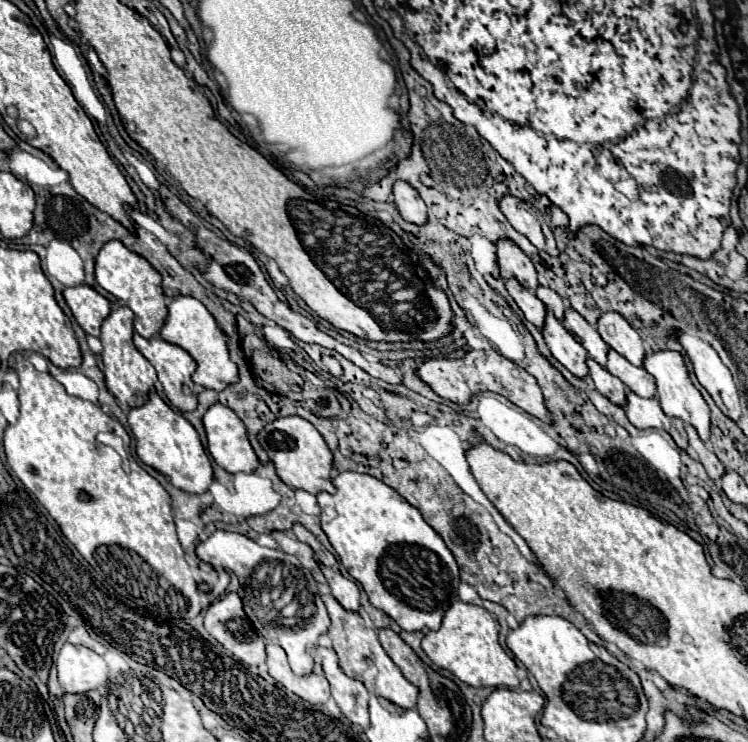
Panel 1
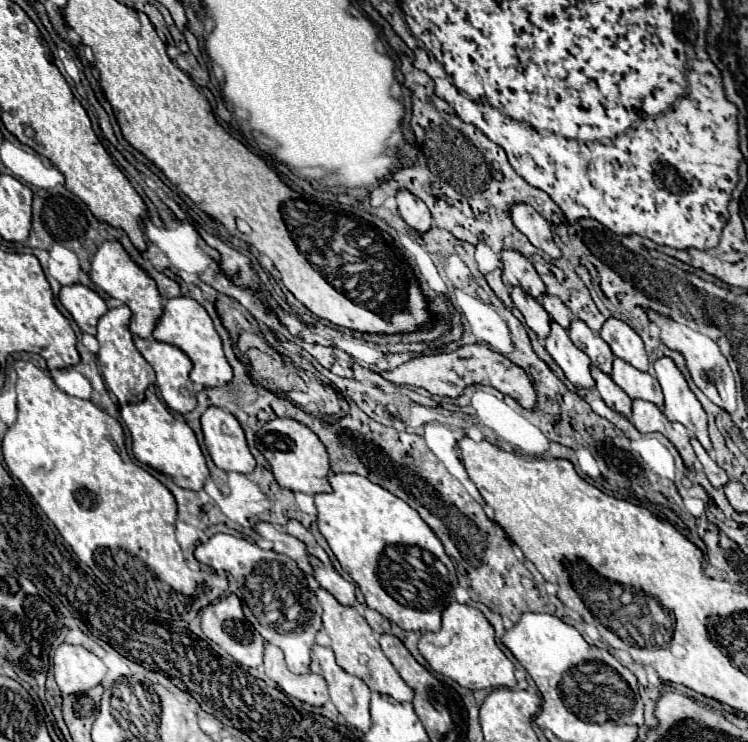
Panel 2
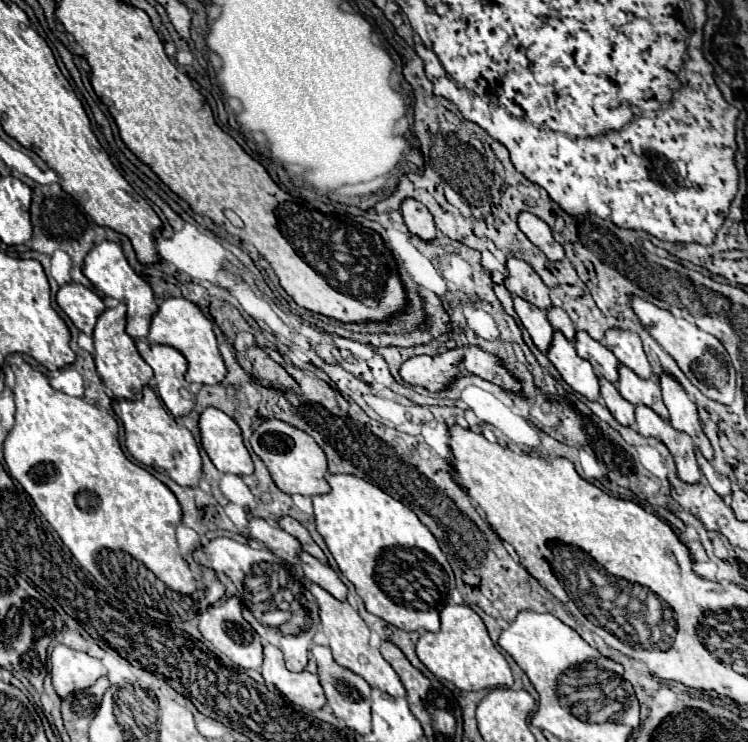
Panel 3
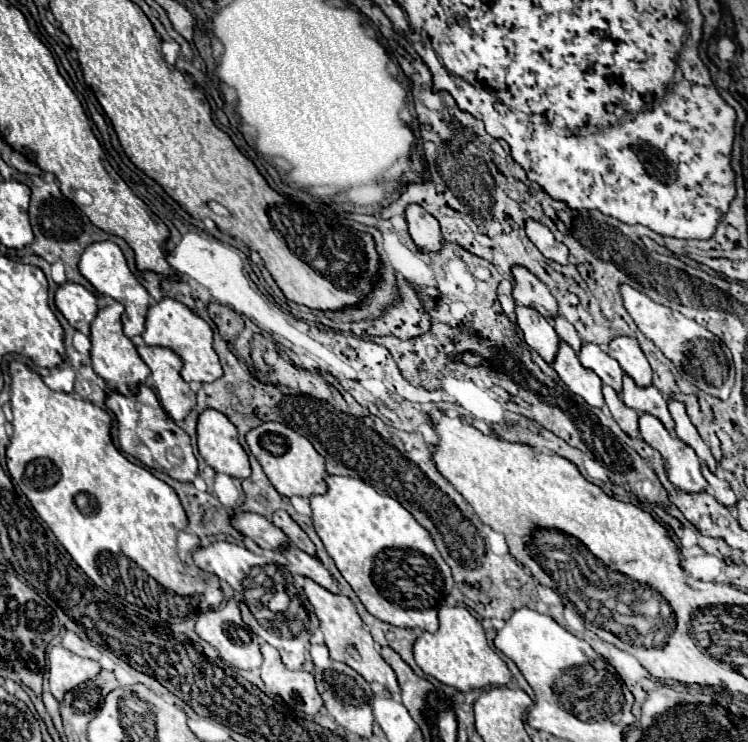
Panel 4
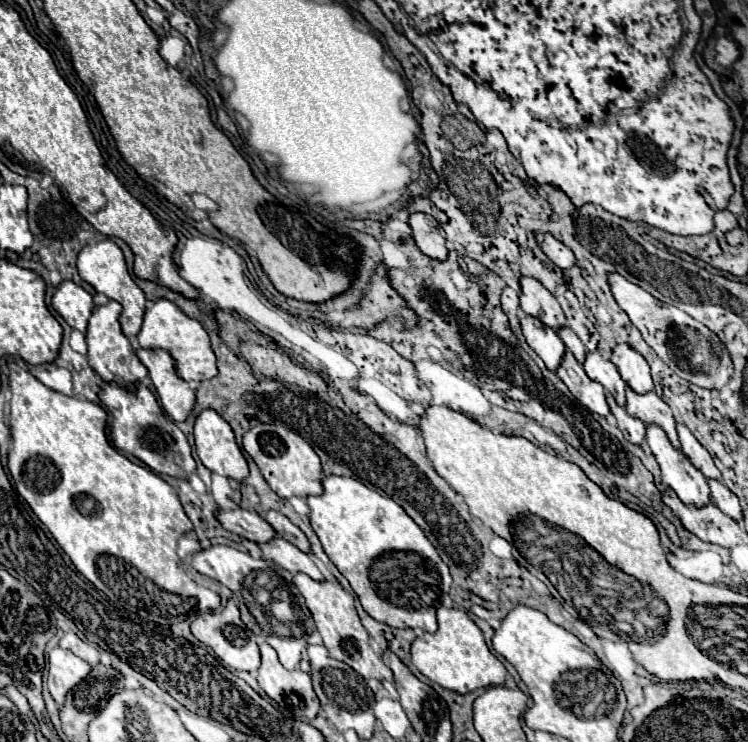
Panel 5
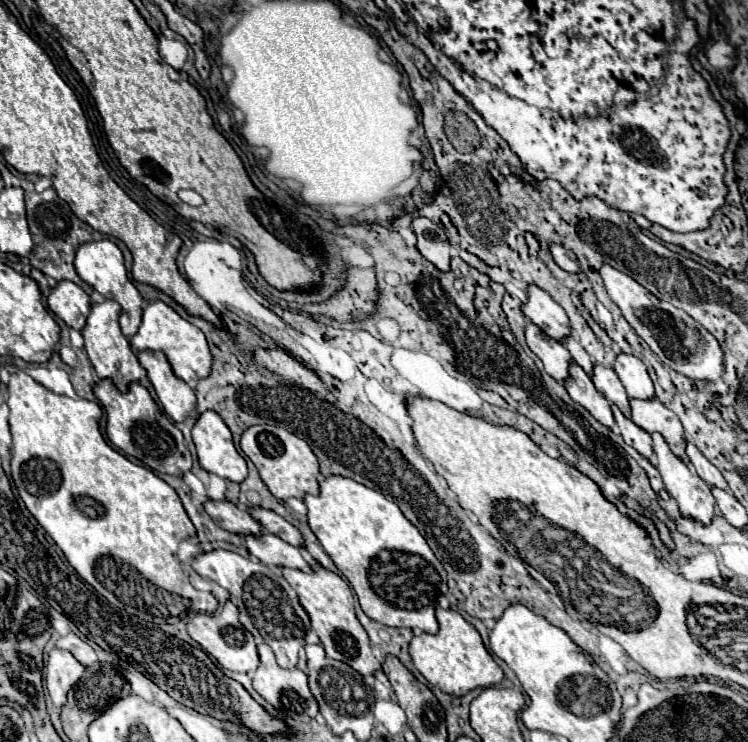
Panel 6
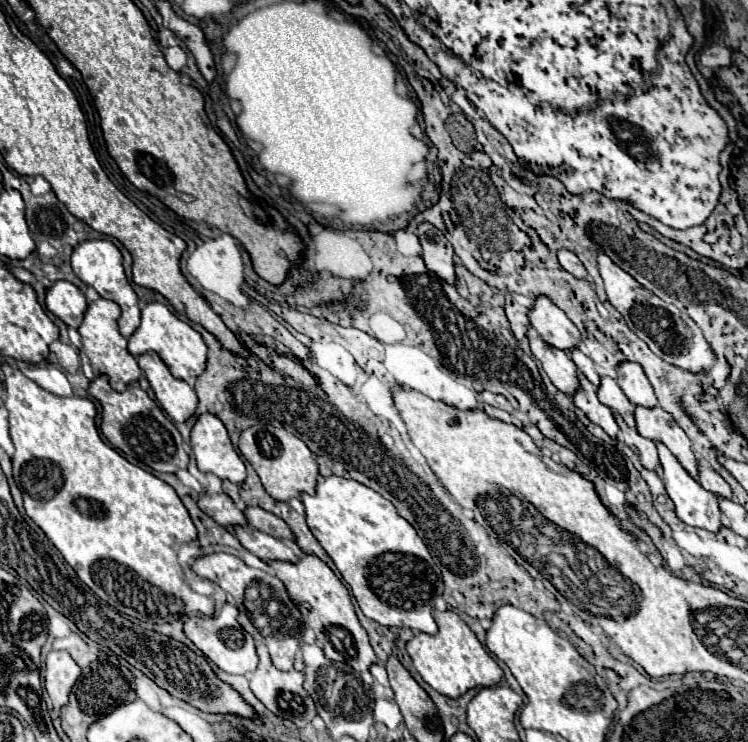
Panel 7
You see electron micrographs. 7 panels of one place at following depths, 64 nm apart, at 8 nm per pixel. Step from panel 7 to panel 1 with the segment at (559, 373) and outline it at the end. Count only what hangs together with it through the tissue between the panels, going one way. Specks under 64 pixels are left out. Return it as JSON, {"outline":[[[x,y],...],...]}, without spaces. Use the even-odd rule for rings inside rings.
{"outline":[[[504,280],[504,286],[506,286],[508,294],[516,300],[520,310],[524,312],[526,320],[532,322],[536,328],[542,328],[544,316],[546,316],[546,306],[536,298],[536,294],[530,292],[528,288],[522,288],[522,284],[518,284],[518,280]]]}

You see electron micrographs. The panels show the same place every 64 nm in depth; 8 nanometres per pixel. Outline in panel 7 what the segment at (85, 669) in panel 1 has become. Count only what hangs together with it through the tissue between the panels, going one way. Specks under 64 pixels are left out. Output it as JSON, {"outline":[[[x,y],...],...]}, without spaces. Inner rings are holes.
{"outline":[[[52,650],[48,654],[44,686],[52,698],[56,712],[64,704],[68,704],[68,694],[70,694],[70,690],[78,678],[80,678],[80,666],[72,660],[72,656],[68,652]]]}

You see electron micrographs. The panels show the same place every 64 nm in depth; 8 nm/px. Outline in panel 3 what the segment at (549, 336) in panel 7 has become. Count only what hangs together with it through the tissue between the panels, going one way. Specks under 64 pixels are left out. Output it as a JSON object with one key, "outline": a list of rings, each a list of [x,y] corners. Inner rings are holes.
{"outline":[[[510,256],[510,260],[506,260],[506,268],[508,276],[504,280],[504,286],[510,290],[510,294],[518,294],[542,310],[552,306],[548,296],[548,286],[534,272],[534,268],[530,268],[530,264]]]}

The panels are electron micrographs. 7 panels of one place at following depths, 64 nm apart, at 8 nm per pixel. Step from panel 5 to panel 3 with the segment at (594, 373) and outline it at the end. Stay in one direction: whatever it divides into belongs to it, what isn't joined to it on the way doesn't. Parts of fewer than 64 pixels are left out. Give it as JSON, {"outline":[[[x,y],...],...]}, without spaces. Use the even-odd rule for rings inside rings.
{"outline":[[[576,330],[574,346],[576,346],[576,352],[592,364],[596,374],[604,376],[610,382],[618,380],[618,360],[602,342],[590,338],[588,332]]]}

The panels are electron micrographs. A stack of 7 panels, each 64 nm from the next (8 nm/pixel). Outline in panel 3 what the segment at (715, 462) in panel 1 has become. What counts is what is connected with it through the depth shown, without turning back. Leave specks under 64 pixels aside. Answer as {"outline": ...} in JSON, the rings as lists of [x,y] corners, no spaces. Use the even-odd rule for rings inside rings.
{"outline":[[[696,448],[696,458],[698,458],[698,466],[702,468],[702,472],[704,472],[704,476],[706,476],[708,484],[714,488],[714,492],[716,492],[716,494],[720,494],[722,498],[728,498],[728,496],[730,496],[730,492],[732,492],[728,476],[722,476],[720,472],[716,472],[716,468],[712,466],[712,462],[710,462],[710,460],[706,460],[706,458],[702,456],[702,452],[698,452],[698,448]]]}

